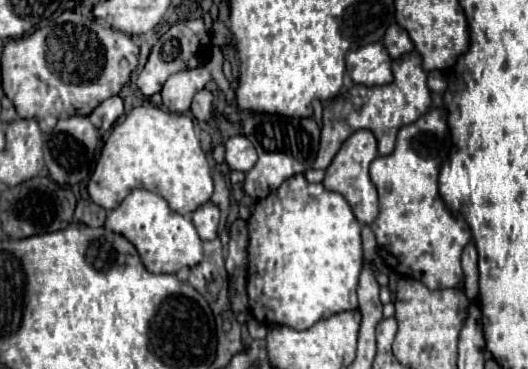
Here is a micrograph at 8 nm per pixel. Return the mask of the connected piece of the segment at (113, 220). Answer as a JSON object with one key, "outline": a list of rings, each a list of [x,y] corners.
{"outline":[[[149,190],[129,192],[129,196],[119,204],[119,208],[109,212],[105,228],[123,234],[137,248],[145,268],[155,274],[175,274],[183,266],[193,268],[203,260],[203,242],[191,220],[173,212],[165,198]]]}

